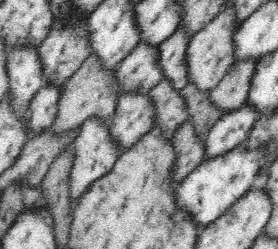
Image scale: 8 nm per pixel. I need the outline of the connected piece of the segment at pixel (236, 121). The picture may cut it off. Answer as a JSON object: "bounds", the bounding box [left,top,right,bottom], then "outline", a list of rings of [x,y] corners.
{"bounds":[206,102,260,158],"outline":[[[244,102],[242,106],[224,112],[206,136],[206,158],[226,154],[228,150],[246,142],[258,118],[260,110],[250,102]]]}

